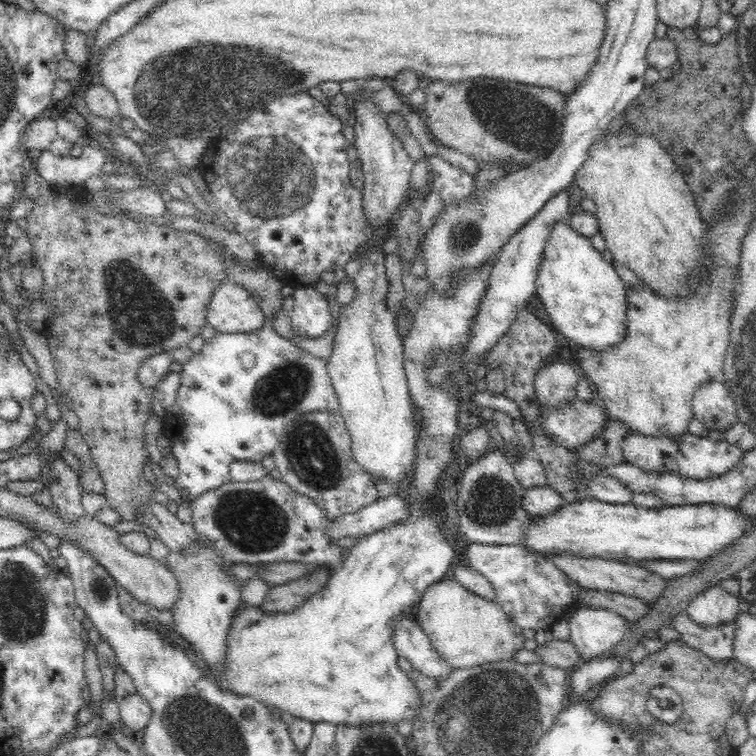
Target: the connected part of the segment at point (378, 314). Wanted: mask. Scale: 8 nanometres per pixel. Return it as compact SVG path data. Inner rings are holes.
M380 250L370 253L368 257L363 260L363 265L361 266L359 272L355 274L354 278L354 287L358 289L359 298L356 301L353 301L346 311L343 311L343 314L340 318L340 324L338 324L337 327L333 352L332 355L327 359L328 373L330 373L330 378L332 379L332 384L336 389L336 393L338 393L338 401L340 401L340 408L338 412L345 420L347 430L349 431L350 438L352 439L352 455L354 455L354 459L358 461L358 465L360 465L360 467L362 467L364 471L370 473L372 478L374 478L374 476L381 476L389 478L393 483L398 482L398 480L400 480L400 482L406 482L407 475L409 483L409 472L411 471L413 462L415 461L416 423L413 416L413 406L411 403L409 390L407 387L406 373L404 372L403 368L403 341L399 339L398 331L396 331L396 327L394 327L394 322L396 322L397 315L388 312L388 309L386 309L386 301L384 301L384 298L386 298L386 292L388 292L388 288L390 288L390 283L388 283L385 275L385 256L382 254L382 251Z

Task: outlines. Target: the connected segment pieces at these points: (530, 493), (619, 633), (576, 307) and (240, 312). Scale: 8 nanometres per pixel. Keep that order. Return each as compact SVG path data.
M550 485L526 489L522 507L531 515L550 516L564 508L564 497Z
M582 608L568 622L568 642L573 644L579 664L610 652L627 631L627 621L603 608Z
M568 220L554 224L536 282L536 293L555 329L580 349L602 353L618 347L627 338L629 298L626 285L620 280L613 263L604 261L590 239L574 232Z
M223 282L212 292L206 324L216 333L246 333L262 328L264 314L244 288Z

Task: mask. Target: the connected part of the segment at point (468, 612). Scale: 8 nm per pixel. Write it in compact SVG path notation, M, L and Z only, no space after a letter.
M453 576L432 584L422 594L413 615L432 647L455 669L513 658L514 651L522 649L525 641L521 628L508 620L495 601L472 594Z

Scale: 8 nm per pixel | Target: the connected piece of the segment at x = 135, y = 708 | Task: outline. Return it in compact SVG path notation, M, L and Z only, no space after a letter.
M134 692L119 698L119 715L123 729L129 733L144 728L150 722L152 709L140 693Z

